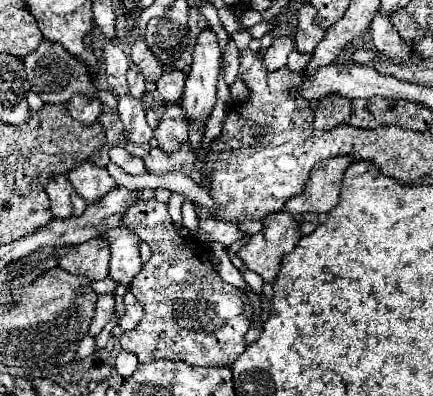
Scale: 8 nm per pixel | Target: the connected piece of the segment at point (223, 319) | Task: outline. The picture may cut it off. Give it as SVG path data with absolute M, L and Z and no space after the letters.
M156 199L148 201L136 201L132 207L122 217L124 225L132 225L136 233L146 241L152 249L152 257L148 263L142 265L140 273L132 281L132 293L140 301L144 309L144 317L138 323L136 329L124 331L120 335L120 345L124 351L130 351L138 357L140 363L150 363L154 359L180 359L190 365L202 365L202 367L212 367L212 365L232 365L234 359L246 349L244 335L252 325L252 305L246 293L226 281L214 271L208 249L202 247L198 241L190 237L182 237L174 227L172 227L168 207Z

